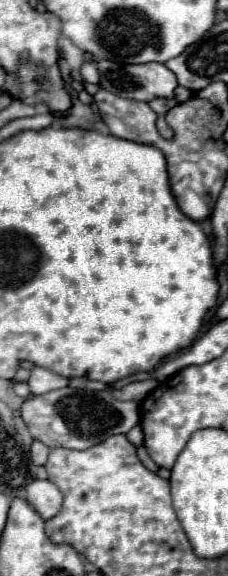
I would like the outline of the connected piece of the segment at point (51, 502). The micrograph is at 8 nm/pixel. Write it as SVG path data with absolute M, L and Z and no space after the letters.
M46 480L32 482L28 486L26 500L34 506L34 510L44 520L50 520L62 508L62 492L58 490L58 486L54 482L46 482Z

